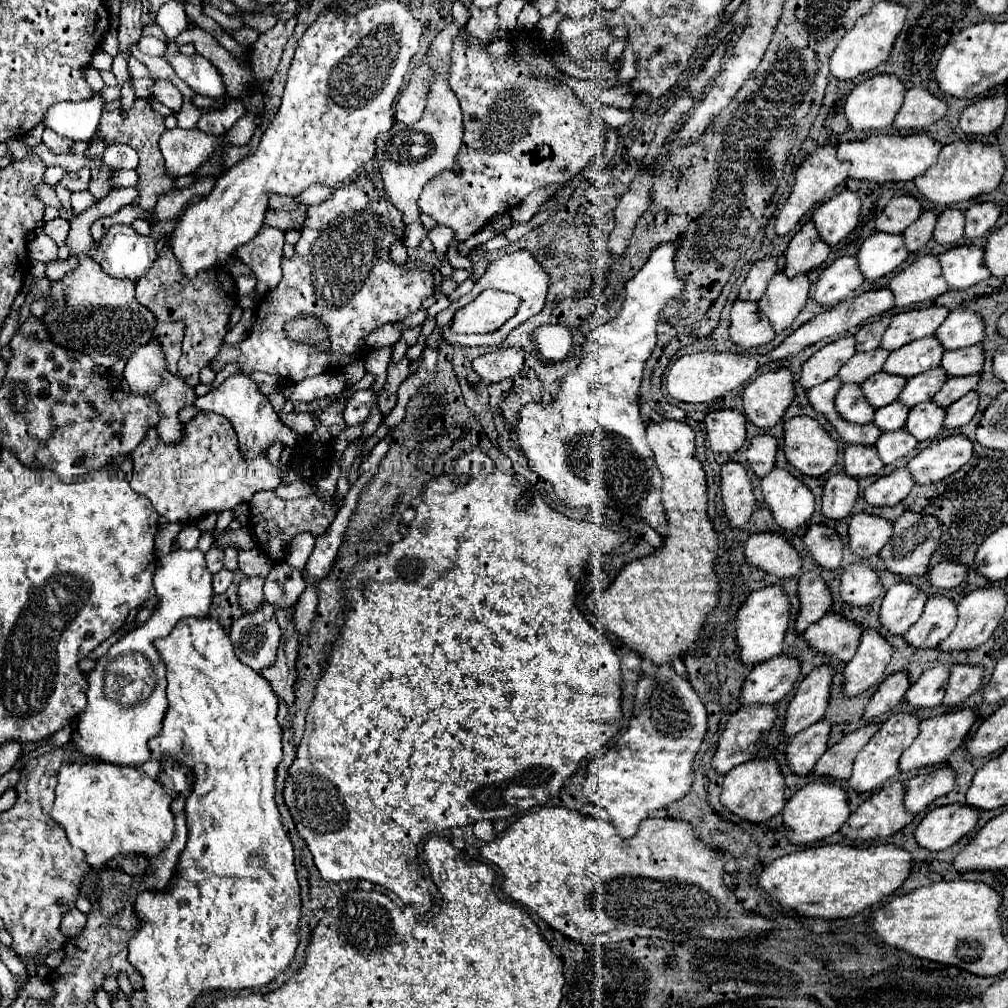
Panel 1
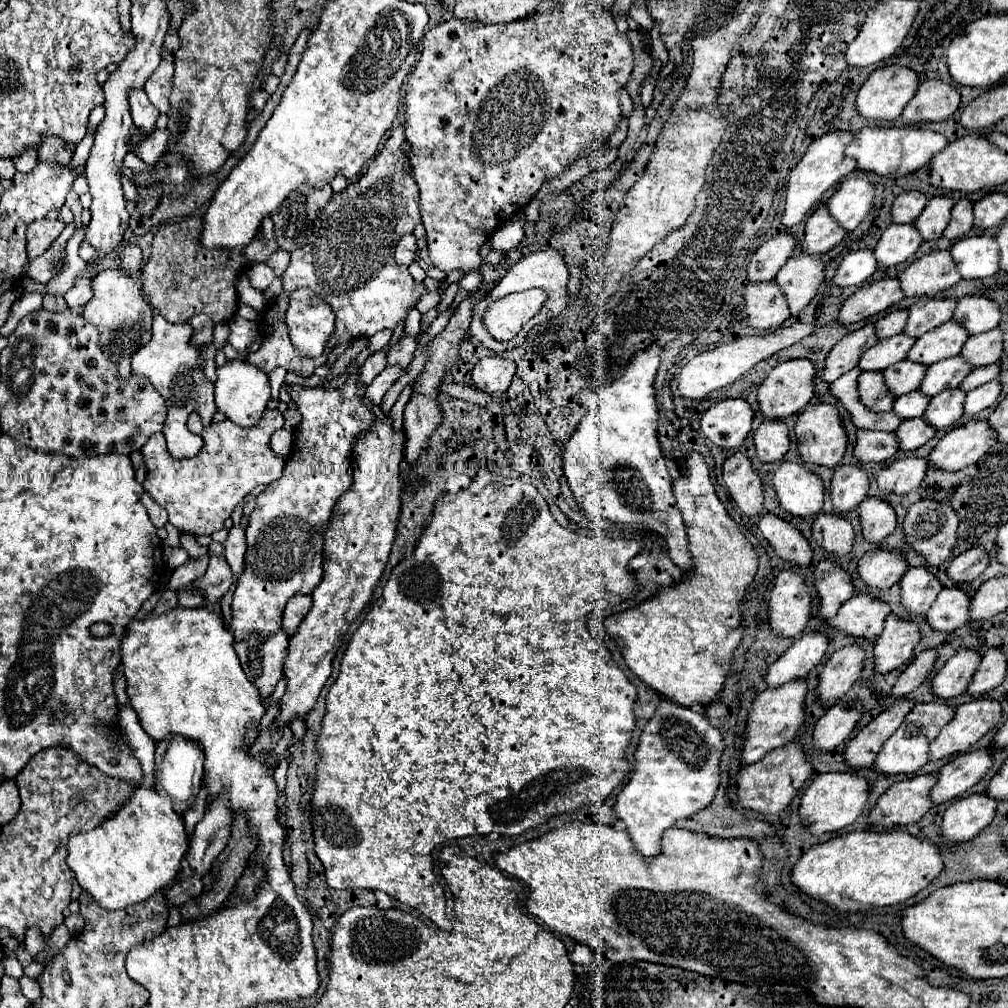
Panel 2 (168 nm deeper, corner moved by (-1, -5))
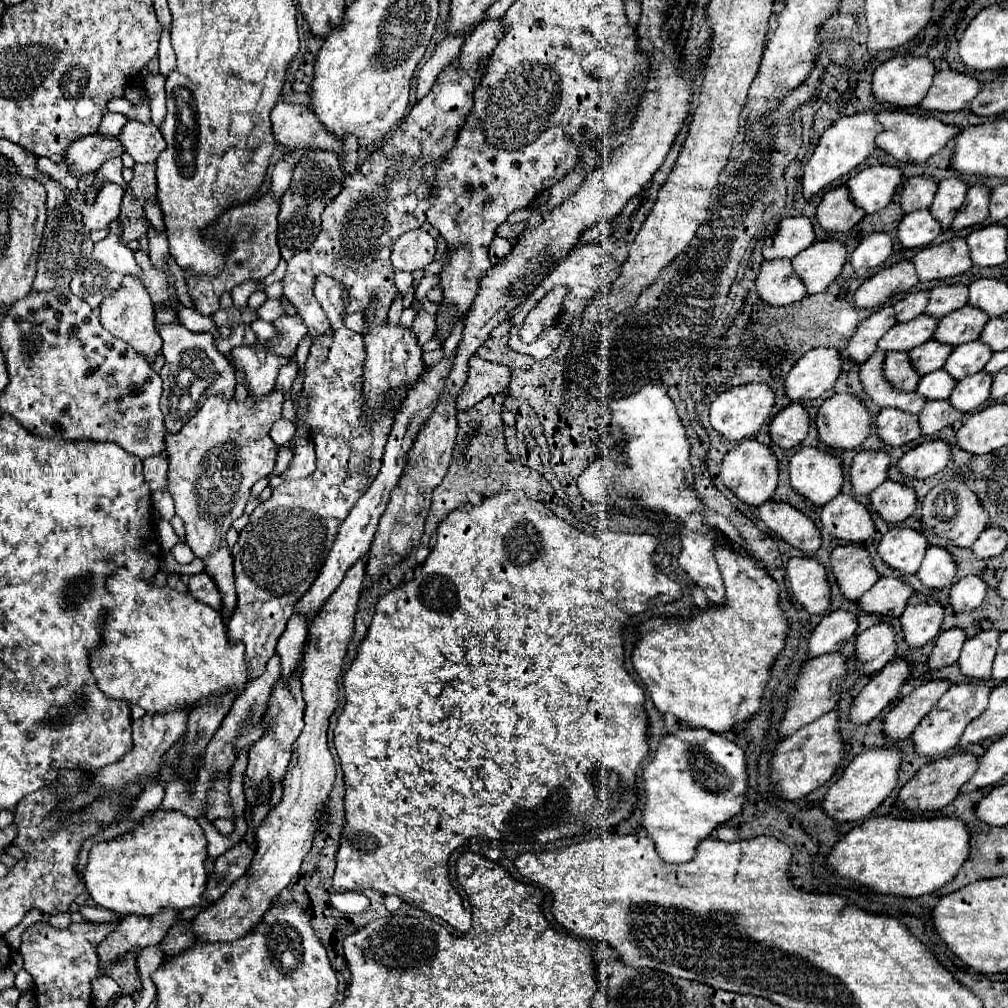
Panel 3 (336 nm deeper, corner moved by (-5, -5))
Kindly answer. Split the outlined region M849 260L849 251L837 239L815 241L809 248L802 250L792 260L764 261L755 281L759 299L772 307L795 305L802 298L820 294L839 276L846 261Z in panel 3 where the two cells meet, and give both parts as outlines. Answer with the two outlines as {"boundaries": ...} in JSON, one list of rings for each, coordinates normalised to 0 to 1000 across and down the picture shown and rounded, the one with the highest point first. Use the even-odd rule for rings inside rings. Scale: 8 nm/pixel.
{"boundaries":[[[[830,237],[809,239],[803,246],[786,256],[785,264],[794,280],[801,287],[801,293],[813,292],[832,274],[842,249]]],[[[781,257],[758,259],[749,282],[753,297],[766,305],[789,303],[802,294]]]]}

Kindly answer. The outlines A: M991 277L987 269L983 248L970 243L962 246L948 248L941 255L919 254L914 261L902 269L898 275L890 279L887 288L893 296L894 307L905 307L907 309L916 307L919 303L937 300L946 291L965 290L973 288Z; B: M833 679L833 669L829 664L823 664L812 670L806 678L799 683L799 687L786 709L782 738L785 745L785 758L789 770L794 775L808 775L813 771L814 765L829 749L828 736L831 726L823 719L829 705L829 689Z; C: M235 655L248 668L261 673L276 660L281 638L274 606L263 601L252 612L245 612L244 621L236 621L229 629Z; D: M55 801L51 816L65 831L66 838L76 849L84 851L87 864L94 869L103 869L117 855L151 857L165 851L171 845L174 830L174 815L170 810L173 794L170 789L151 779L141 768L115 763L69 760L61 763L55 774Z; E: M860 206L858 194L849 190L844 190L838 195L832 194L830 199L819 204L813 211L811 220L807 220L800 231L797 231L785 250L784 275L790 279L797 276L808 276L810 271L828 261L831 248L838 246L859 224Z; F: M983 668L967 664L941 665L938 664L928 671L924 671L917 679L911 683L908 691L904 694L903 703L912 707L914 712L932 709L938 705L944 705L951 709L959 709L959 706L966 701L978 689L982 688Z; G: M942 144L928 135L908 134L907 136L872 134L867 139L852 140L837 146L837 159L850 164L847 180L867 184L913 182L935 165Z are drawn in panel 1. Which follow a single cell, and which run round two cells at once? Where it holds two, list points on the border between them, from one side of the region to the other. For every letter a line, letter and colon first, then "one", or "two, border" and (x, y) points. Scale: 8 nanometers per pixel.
A: two, border (937, 256), (942, 278), (949, 289)
B: two, border (822, 717), (798, 732), (785, 743)
C: one
D: one
E: two, border (812, 220), (817, 237), (831, 247)
F: two, border (951, 666), (946, 676), (946, 685), (943, 690), (941, 704)
G: one

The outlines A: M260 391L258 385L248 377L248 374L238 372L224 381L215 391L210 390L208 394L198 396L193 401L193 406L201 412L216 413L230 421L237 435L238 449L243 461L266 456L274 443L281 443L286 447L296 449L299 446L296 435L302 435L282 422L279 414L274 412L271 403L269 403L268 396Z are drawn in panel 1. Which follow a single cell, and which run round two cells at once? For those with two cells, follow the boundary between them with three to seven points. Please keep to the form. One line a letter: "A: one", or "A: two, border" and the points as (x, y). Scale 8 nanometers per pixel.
A: one

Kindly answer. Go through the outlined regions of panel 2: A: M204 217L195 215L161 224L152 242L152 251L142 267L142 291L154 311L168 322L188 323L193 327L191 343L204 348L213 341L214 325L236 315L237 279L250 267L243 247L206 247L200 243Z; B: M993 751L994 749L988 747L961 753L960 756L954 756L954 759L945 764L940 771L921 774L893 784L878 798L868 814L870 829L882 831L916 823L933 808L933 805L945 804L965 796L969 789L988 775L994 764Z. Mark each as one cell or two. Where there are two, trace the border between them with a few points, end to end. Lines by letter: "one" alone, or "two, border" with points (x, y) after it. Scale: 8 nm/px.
A: two, border (188, 322), (197, 313), (203, 312), (209, 316), (214, 324)
B: two, border (939, 771), (936, 782), (930, 792), (930, 797), (934, 804)

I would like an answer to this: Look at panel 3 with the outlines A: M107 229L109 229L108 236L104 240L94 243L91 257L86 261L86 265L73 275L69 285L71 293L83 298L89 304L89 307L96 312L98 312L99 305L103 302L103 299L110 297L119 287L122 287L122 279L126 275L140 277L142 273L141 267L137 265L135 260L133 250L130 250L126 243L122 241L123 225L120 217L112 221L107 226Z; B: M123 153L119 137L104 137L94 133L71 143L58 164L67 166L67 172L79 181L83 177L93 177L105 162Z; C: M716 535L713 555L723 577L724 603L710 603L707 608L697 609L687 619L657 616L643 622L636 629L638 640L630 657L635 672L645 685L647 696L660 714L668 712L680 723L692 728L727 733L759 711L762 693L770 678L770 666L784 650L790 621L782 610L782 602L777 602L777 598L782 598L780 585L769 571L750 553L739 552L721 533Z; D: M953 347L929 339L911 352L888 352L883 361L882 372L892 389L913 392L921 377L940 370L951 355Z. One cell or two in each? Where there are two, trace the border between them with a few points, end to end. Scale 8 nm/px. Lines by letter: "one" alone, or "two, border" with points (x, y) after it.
A: one
B: one
C: one
D: two, border (908, 353), (907, 357), (911, 365), (921, 376)

